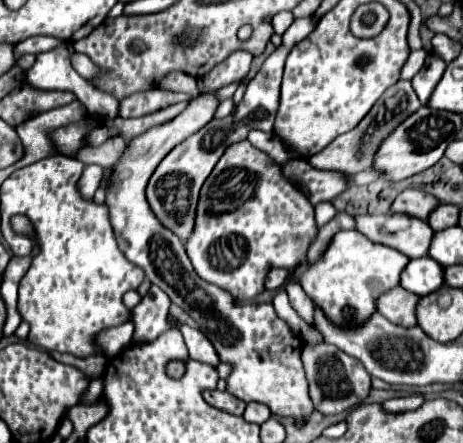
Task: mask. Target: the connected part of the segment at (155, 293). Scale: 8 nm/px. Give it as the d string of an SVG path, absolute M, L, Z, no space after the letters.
M144 279L142 285L136 289L144 299L130 309L132 317L130 321L134 323L134 343L146 343L156 339L162 333L170 329L169 323L166 323L166 317L170 308L170 299L160 287L150 287L150 281Z

